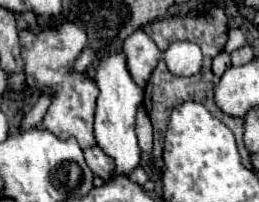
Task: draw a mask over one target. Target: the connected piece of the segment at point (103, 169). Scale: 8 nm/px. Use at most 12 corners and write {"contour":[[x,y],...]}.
{"contour":[[100,147],[84,151],[86,163],[100,179],[116,175],[114,159]]}

